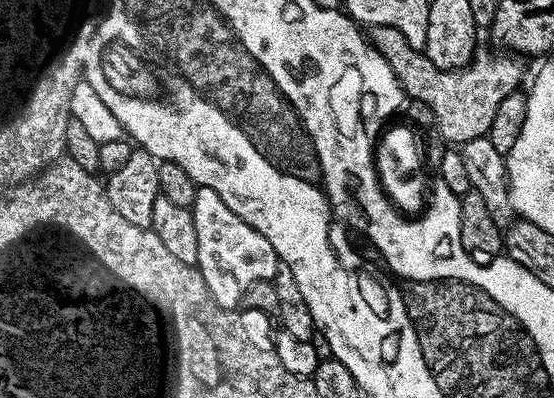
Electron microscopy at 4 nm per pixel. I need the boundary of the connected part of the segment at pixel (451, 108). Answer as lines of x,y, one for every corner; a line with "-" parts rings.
390,25
368,27
366,38
374,49
378,49
378,53
382,53
382,57
386,57
386,65
390,65
405,96
430,105
442,137
452,145
485,138
494,122
498,105
502,105
502,101
506,101
506,97
521,86
520,67
515,63
517,60
504,53
480,53
459,71
443,71
430,63
424,51
415,51
410,41
406,41
398,29
390,29

